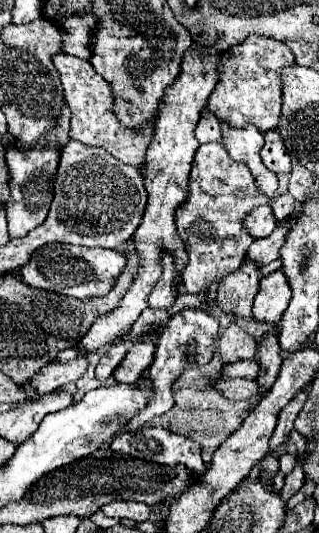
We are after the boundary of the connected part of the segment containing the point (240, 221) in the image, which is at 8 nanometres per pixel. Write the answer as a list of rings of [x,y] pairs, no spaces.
[[[200,145],[194,157],[192,173],[188,179],[190,197],[178,207],[176,231],[184,241],[188,263],[180,273],[180,281],[192,295],[202,295],[226,273],[232,273],[244,261],[254,237],[246,231],[246,215],[260,205],[266,205],[266,195],[254,185],[254,177],[240,161],[230,161],[224,145]]]

